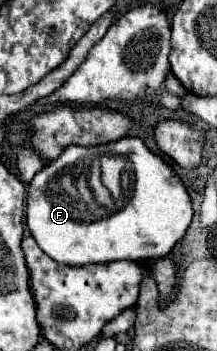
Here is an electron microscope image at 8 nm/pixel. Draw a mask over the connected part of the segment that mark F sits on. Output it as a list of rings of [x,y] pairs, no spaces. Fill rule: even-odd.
[[[124,136],[102,146],[68,146],[54,162],[44,166],[32,178],[26,200],[26,226],[32,238],[50,258],[68,266],[162,258],[186,234],[194,216],[192,202],[182,180],[160,156],[148,152],[138,136]],[[104,154],[124,156],[128,160],[132,188],[128,188],[128,196],[124,196],[124,204],[120,204],[116,212],[108,212],[108,216],[88,216],[92,208],[80,200],[76,202],[76,180],[88,180],[88,164],[84,158],[100,158]],[[138,212],[144,212],[144,222],[148,222],[146,212],[150,212],[150,228],[134,226],[134,220],[138,222]]]

